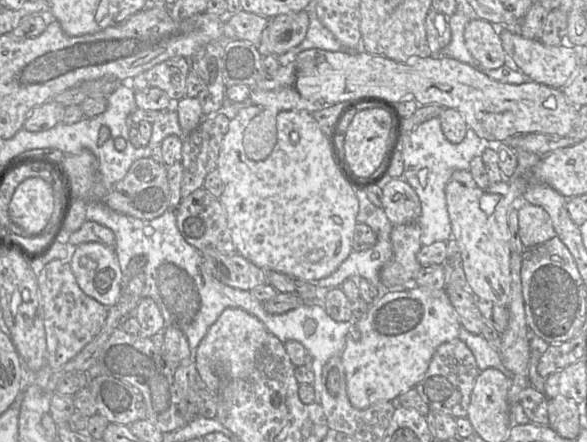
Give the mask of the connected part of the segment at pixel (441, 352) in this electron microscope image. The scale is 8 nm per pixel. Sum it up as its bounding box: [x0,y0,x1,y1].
[415,338,479,419]

